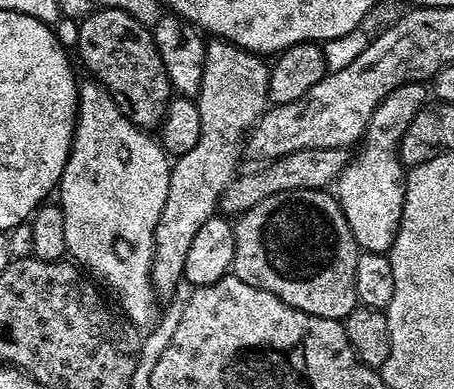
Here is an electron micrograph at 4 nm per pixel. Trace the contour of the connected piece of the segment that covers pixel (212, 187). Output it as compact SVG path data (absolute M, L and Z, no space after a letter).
M213 39L205 47L205 66L201 90L197 92L197 110L201 116L199 123L199 143L191 147L183 156L172 162L169 170L169 186L167 187L167 203L163 203L163 211L159 215L159 223L155 227L153 236L153 262L149 268L149 280L153 283L154 294L158 298L172 298L176 291L176 284L182 279L187 263L187 251L195 240L199 227L207 223L218 210L221 194L226 187L238 176L237 156L243 153L243 142L252 129L257 118L265 112L270 104L269 99L269 70L268 64L264 65L262 58L255 53L248 53L229 41Z

